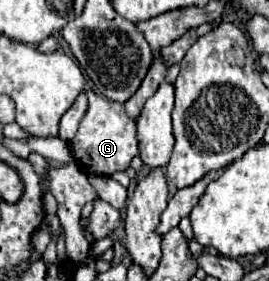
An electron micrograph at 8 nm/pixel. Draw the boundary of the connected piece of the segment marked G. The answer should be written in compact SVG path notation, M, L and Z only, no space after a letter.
M87 91L87 97L89 97L89 109L79 123L77 135L69 143L73 157L81 163L81 167L87 173L111 175L115 171L125 171L133 155L139 155L135 121L125 113L125 107L121 103L99 97L93 91Z

